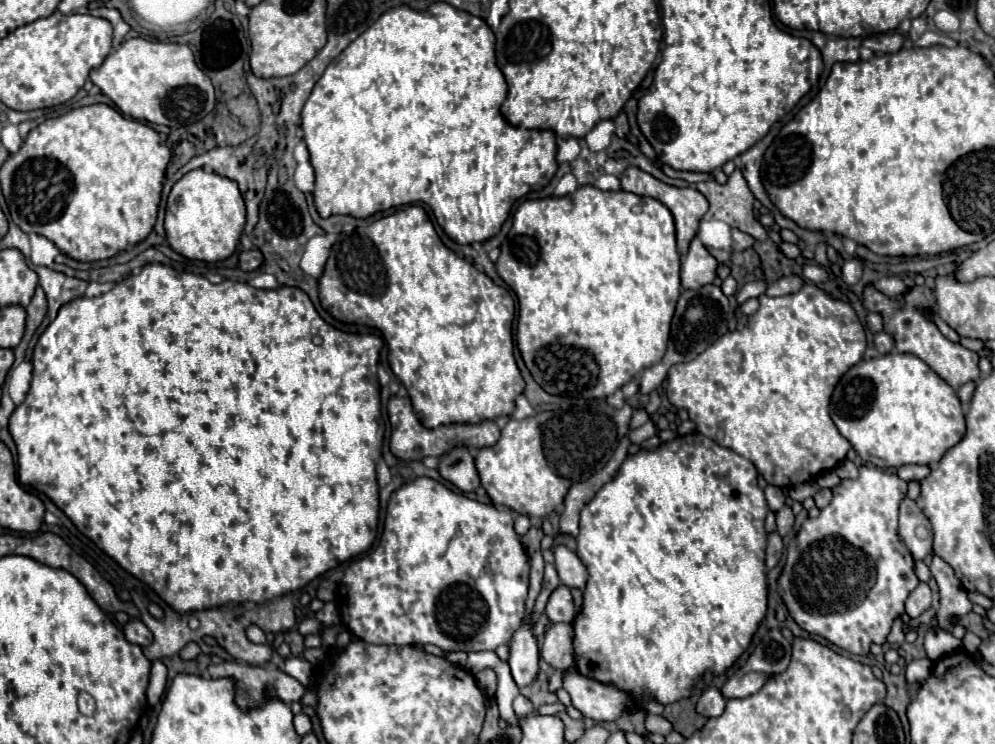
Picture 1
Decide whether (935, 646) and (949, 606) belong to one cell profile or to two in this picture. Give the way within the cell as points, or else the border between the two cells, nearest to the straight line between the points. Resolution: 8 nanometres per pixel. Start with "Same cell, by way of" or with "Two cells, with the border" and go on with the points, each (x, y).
Two cells, with the border (936, 623), (942, 630), (945, 630), (946, 632), (951, 632)

